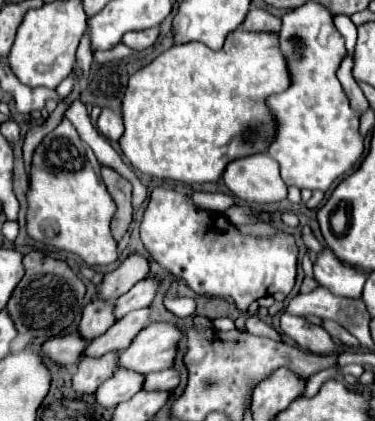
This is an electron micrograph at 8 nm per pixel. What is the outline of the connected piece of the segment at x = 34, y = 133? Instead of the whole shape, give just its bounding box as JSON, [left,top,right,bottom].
[23,104,67,174]

